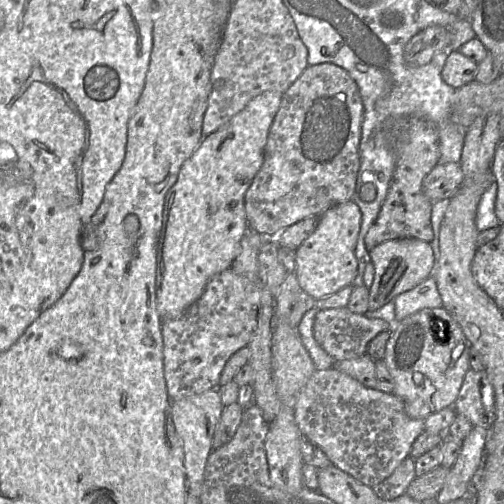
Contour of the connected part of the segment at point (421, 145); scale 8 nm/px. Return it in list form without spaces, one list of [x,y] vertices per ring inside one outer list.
[[[402,118],[392,122],[385,138],[395,158],[395,169],[380,212],[365,237],[368,252],[390,240],[418,239],[427,243],[433,240],[433,203],[424,195],[422,183],[440,158],[438,130],[423,119]]]

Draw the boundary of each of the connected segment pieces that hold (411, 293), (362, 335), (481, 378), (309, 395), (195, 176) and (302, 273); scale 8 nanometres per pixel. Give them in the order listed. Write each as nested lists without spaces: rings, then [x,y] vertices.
[[[428,277],[415,288],[398,295],[394,303],[395,322],[400,322],[423,309],[442,307],[442,300],[433,277]]]
[[[343,307],[319,310],[314,320],[313,335],[316,342],[336,362],[365,355],[368,343],[379,333],[390,329],[391,326],[382,319],[370,319]]]
[[[467,371],[454,409],[473,426],[491,429],[495,419],[494,389],[485,371]]]
[[[335,368],[313,373],[298,395],[294,416],[306,439],[319,447],[336,467],[371,488],[409,457],[413,442],[425,430],[424,419],[409,417],[398,396],[367,388]]]
[[[266,91],[259,94],[258,96],[253,98],[240,112],[234,115],[227,123],[222,125],[218,130],[214,131],[210,135],[204,136],[192,155],[183,163],[176,183],[168,191],[163,212],[162,229],[160,231],[157,247],[156,295],[157,311],[160,315],[161,322],[163,320],[178,318],[183,312],[185,312],[201,297],[207,283],[215,275],[231,268],[233,261],[240,253],[241,240],[249,230],[245,212],[245,194],[263,164],[264,150],[268,138],[269,129],[280,107],[282,96],[283,94],[277,91]]]
[[[352,200],[332,206],[319,216],[315,231],[295,251],[295,274],[305,293],[320,300],[353,284],[357,275],[355,248],[361,226],[361,211]]]

